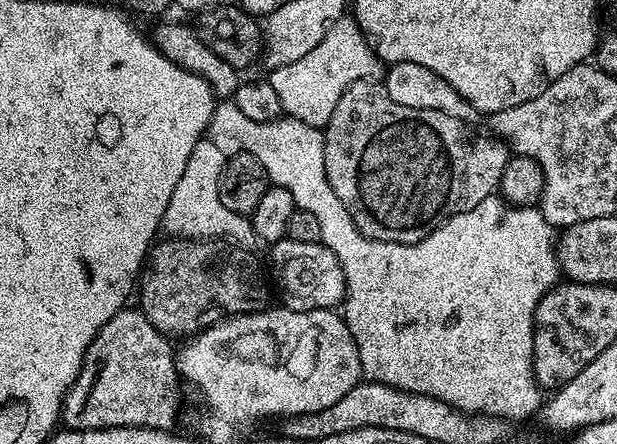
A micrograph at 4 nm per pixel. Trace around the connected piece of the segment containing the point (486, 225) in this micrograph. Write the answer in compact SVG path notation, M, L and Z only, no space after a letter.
M343 16L325 32L324 38L312 50L304 54L304 57L300 58L299 61L289 63L288 66L278 67L269 73L268 79L272 88L276 91L281 111L286 116L288 114L294 118L279 116L270 121L256 121L244 116L244 113L240 111L232 100L219 101L214 107L213 116L207 128L207 138L202 139L193 147L192 155L184 168L183 177L180 178L179 185L172 192L172 199L168 202L168 208L165 210L165 216L161 223L163 231L174 238L224 239L237 245L239 248L253 249L258 242L253 221L247 216L236 214L235 211L230 210L228 206L225 206L224 202L221 202L219 196L220 174L223 173L227 159L240 153L252 154L264 166L265 172L269 174L271 183L275 187L288 190L292 194L295 207L315 215L315 219L322 224L321 244L327 247L339 259L339 264L343 268L343 276L346 279L346 295L344 299L346 312L344 311L344 319L358 347L362 375L366 380L375 380L377 384L387 384L405 392L415 392L416 394L431 396L437 400L448 402L452 407L459 408L462 412L483 412L486 416L501 416L507 422L526 420L533 412L535 415L544 403L543 389L538 387L538 380L534 377L534 315L536 314L536 306L540 302L542 295L550 291L560 280L558 254L556 251L556 229L544 218L542 211L537 207L515 206L513 203L503 199L501 195L495 194L484 198L484 202L480 202L480 206L472 206L472 210L448 218L436 231L428 234L420 242L401 244L400 242L384 242L383 240L368 238L352 222L348 210L344 210L344 206L340 201L327 198L322 204L324 176L320 169L324 162L323 146L325 144L325 135L321 129L331 120L332 110L348 86L362 80L373 81L375 78L381 77L383 72L383 61L374 55L373 48L370 47L362 31L359 30L358 21L353 17Z

